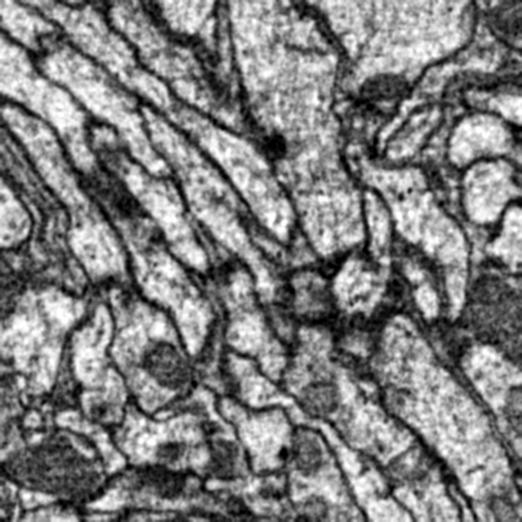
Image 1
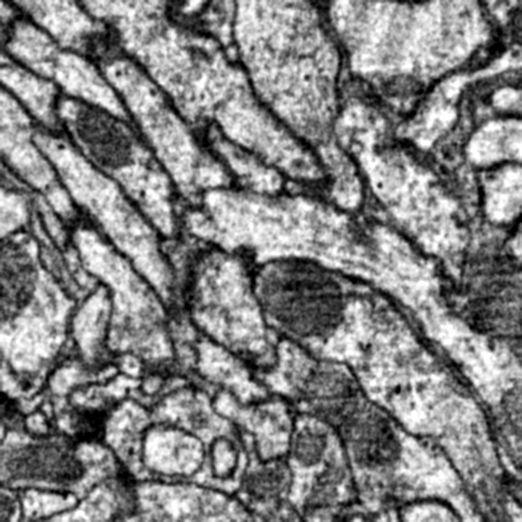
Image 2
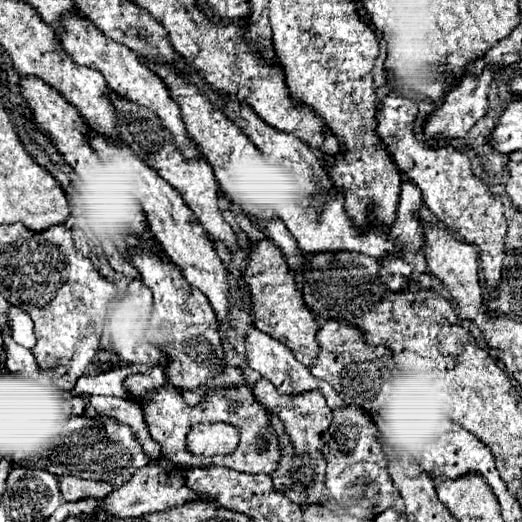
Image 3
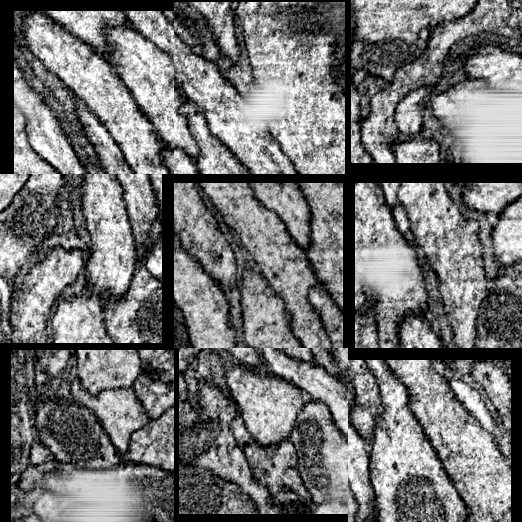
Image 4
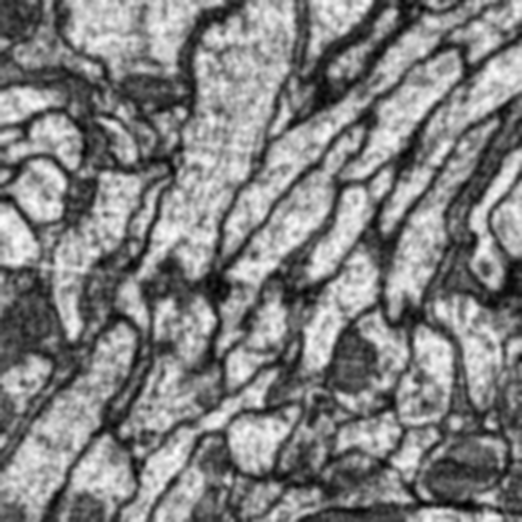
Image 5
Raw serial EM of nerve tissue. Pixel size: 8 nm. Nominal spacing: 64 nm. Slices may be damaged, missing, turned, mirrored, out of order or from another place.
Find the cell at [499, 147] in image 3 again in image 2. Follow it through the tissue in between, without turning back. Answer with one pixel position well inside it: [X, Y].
[496, 140]

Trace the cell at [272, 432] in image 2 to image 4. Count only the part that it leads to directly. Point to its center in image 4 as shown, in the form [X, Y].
[269, 407]

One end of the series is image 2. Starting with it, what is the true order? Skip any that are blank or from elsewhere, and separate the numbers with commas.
2, 3, 1, 5, 4

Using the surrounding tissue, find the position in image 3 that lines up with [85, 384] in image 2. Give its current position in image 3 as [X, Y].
[123, 371]

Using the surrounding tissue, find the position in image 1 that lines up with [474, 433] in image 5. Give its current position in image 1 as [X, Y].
[47, 433]

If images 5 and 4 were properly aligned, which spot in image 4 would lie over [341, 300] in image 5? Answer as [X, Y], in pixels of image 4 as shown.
[182, 273]

